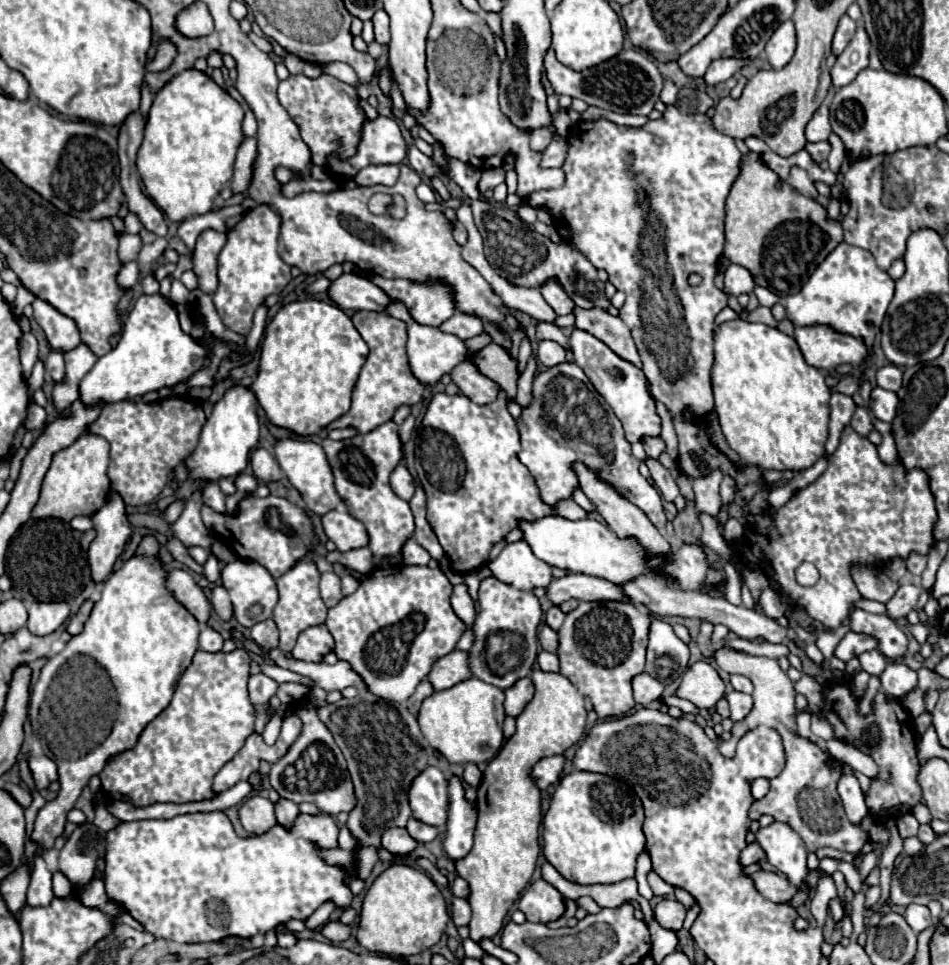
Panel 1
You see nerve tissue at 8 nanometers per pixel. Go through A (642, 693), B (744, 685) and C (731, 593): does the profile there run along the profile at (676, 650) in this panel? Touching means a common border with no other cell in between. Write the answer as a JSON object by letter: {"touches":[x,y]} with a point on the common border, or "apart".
{"A":{"touches":[654,677]},"B":"apart","C":"apart"}

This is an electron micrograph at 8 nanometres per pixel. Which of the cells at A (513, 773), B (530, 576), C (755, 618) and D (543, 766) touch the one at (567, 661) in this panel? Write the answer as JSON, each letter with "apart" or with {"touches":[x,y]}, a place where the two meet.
{"A":{"touches":[572,684]},"B":"apart","C":{"touches":[642,606]},"D":"apart"}

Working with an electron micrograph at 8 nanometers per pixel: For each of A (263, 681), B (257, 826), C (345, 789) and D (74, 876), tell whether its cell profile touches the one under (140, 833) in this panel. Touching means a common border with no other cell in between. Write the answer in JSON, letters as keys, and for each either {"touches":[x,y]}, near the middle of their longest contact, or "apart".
{"A":"apart","B":{"touches":[265,831]},"C":{"touches":[329,814]},"D":{"touches":[105,845]}}

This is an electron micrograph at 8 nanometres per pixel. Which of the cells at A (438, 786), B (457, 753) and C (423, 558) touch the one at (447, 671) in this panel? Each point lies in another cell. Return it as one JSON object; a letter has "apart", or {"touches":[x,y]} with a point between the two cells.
{"A":"apart","B":{"touches":[454,684]},"C":"apart"}

